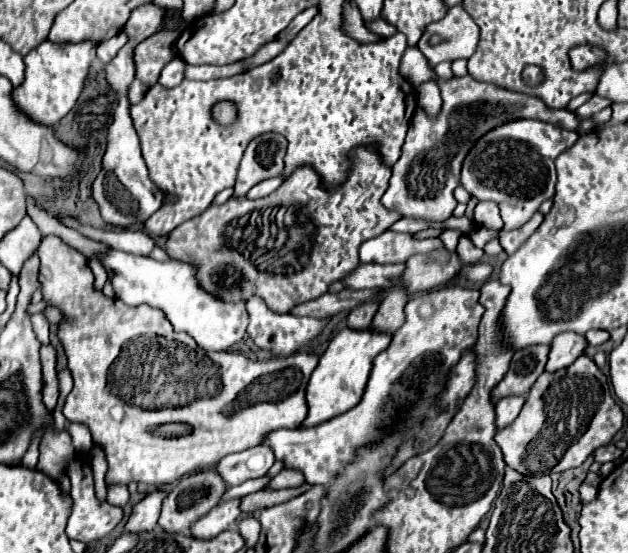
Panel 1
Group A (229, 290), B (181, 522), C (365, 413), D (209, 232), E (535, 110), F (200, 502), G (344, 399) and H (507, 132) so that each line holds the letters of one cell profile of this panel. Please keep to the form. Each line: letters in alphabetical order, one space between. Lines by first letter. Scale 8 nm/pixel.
A D
B F
C
E
G
H

